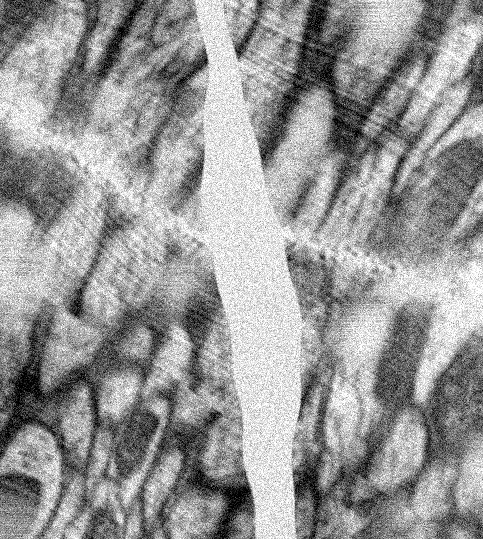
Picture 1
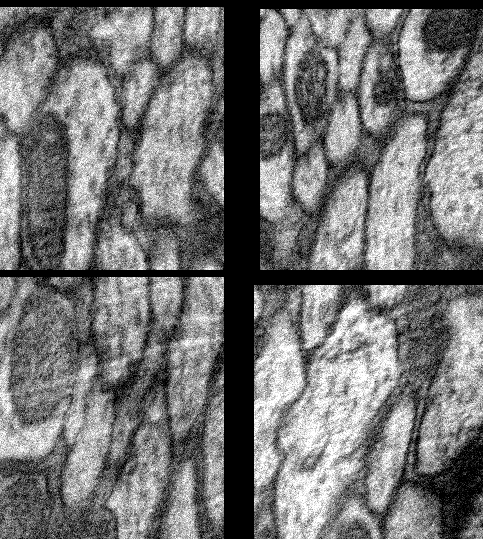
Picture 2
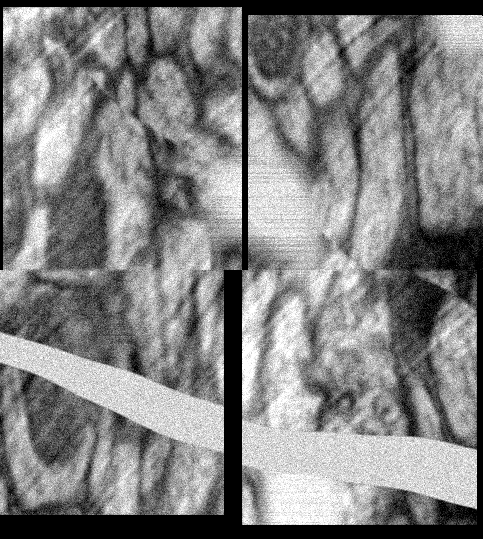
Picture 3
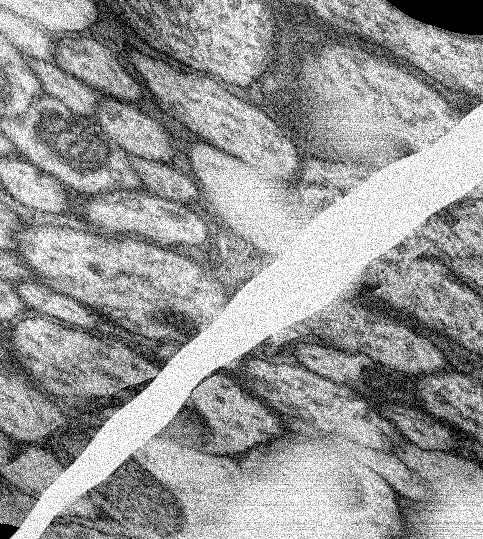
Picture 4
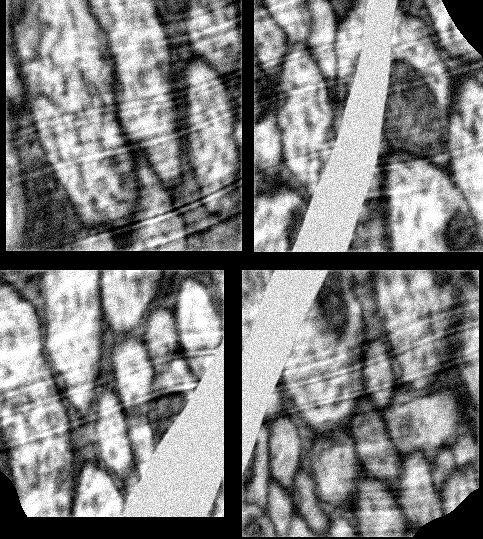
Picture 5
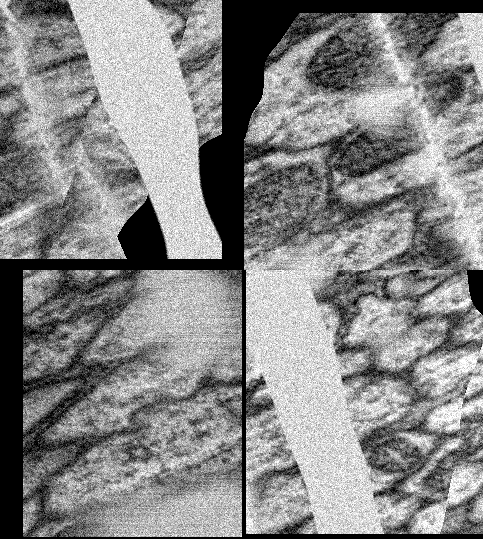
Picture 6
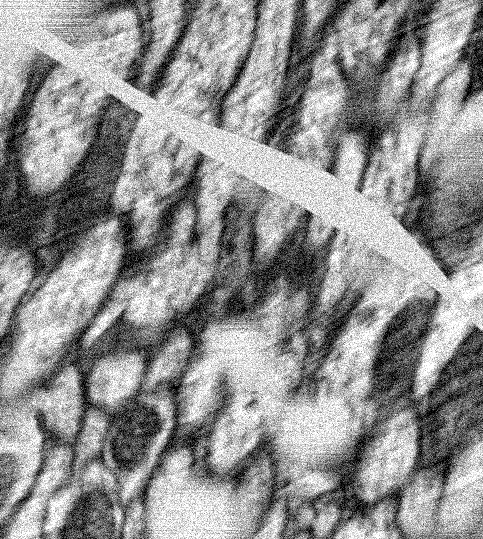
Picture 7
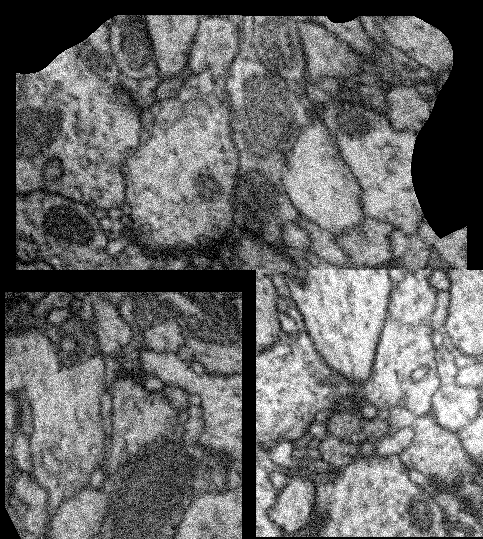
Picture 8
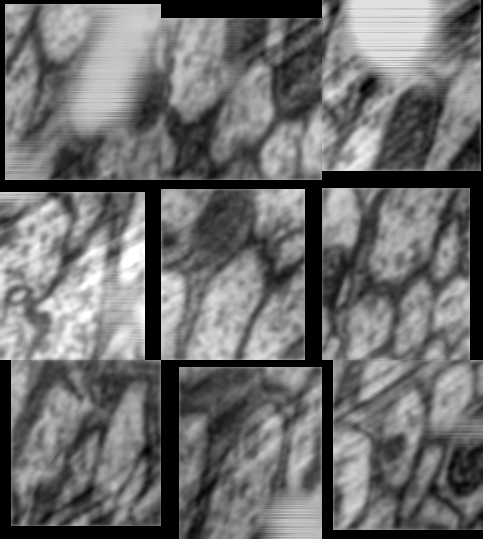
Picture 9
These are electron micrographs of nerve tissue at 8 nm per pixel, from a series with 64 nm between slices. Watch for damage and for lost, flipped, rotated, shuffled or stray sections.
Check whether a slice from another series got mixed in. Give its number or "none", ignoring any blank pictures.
8

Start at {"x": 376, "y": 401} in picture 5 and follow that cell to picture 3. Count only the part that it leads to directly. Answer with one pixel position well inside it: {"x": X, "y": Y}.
{"x": 126, "y": 89}

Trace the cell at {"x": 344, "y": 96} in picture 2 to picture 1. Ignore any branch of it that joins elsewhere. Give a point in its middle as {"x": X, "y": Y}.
{"x": 118, "y": 395}

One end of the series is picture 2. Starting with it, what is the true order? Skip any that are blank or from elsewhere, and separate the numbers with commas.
2, 6, 9, 3, 1, 7, 4, 5

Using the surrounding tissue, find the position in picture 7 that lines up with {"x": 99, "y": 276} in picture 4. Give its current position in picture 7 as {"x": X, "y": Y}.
{"x": 256, "y": 401}

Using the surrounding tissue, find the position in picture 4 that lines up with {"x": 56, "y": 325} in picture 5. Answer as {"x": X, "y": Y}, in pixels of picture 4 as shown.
{"x": 222, "y": 98}

